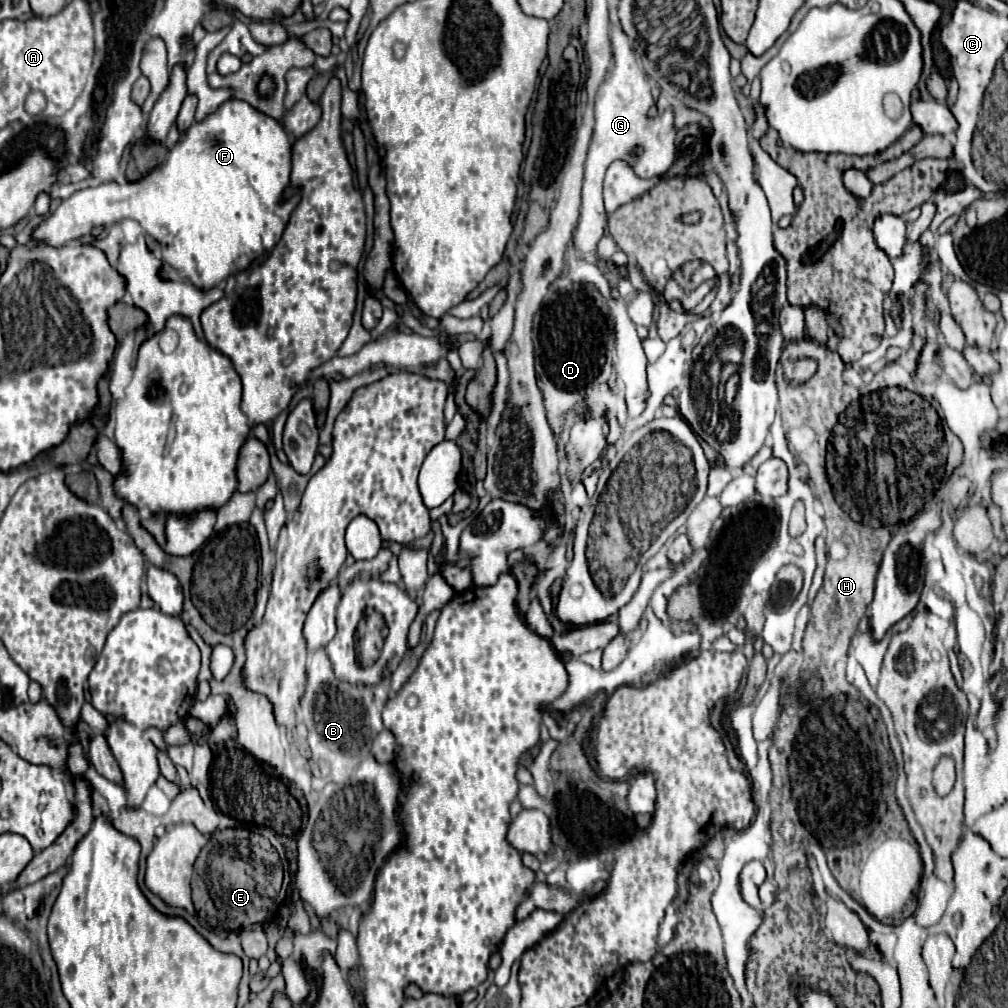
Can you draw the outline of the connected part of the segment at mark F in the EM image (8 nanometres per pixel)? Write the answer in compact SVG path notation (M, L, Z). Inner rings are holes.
M230 98L202 122L194 122L184 130L160 166L136 182L104 182L74 192L34 230L34 238L50 246L64 246L88 234L94 226L112 226L130 218L160 244L164 264L196 288L210 290L230 274L248 270L258 256L270 252L282 238L290 212L300 202L300 190L292 198L284 198L284 190L290 186L290 166L292 142L282 122L252 108L244 100Z

